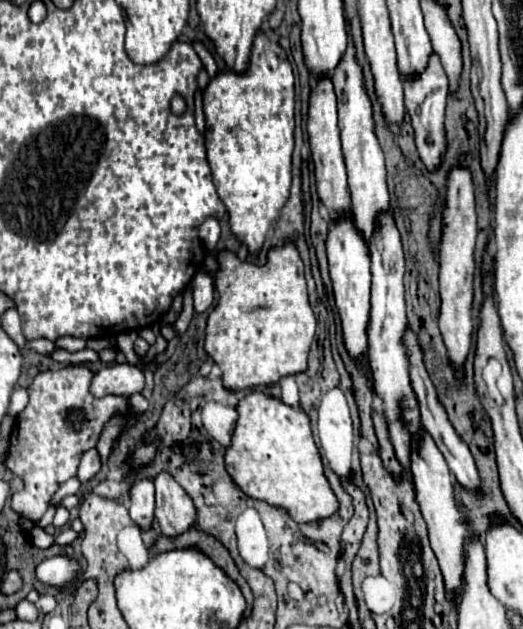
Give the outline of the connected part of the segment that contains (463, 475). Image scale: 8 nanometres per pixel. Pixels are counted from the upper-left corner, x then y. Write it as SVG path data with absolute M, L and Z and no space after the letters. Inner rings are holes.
M407 328L405 332L405 346L407 346L407 352L409 352L409 362L411 362L411 382L413 382L413 390L417 394L417 400L419 400L419 406L421 406L421 420L423 420L423 426L425 430L433 436L437 448L443 452L447 464L449 464L449 470L451 474L457 478L457 482L467 490L467 492L475 492L479 494L481 492L481 478L479 478L479 472L477 472L477 466L475 466L475 460L469 452L469 448L463 444L463 440L457 436L455 428L451 426L451 422L447 420L447 412L445 408L439 404L437 400L437 394L435 394L435 388L429 380L429 374L425 372L425 366L423 366L423 354L421 354L421 348L417 344L417 338L415 334Z

